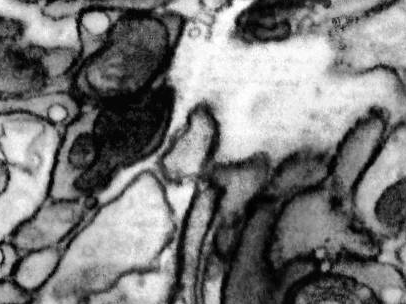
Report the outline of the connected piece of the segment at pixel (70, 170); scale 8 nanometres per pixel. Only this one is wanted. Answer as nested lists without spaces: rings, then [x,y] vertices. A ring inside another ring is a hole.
[[[57,158],[57,166],[53,170],[53,184],[49,196],[53,200],[75,200],[79,194],[77,180],[85,174],[85,170],[71,164],[69,158]]]

